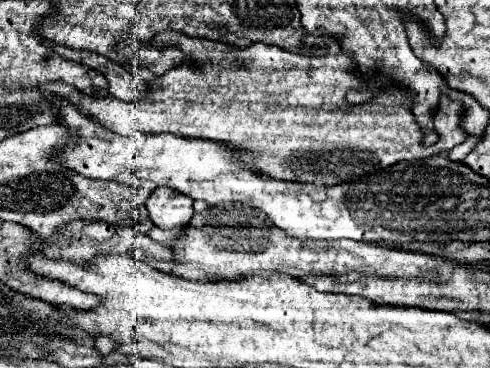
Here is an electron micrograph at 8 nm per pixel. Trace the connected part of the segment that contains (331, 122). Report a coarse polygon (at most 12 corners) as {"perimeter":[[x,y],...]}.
{"perimeter":[[159,32],[145,100],[41,90],[121,134],[217,140],[269,178],[343,184],[421,144],[409,92],[363,106],[351,58]]}

